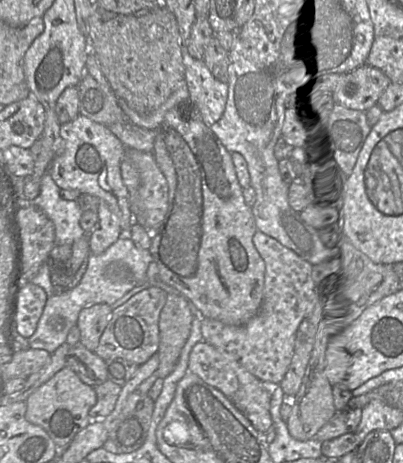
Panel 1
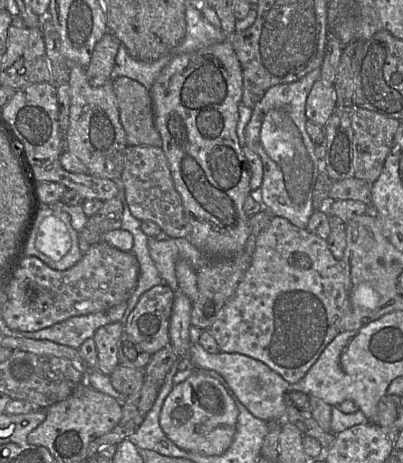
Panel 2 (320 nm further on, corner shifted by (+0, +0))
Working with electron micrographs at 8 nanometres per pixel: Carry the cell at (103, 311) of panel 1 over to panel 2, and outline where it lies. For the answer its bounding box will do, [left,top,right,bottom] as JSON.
[93,322,123,375]

